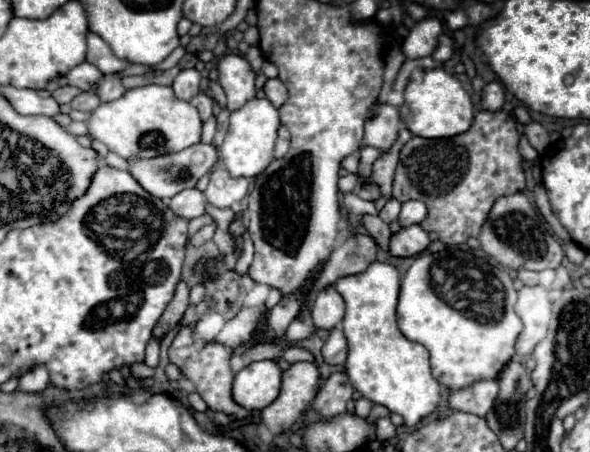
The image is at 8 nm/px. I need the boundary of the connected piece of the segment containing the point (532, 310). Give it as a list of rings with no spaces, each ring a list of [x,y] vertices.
[[[522,287],[518,291],[516,315],[522,319],[522,331],[516,339],[516,353],[530,355],[544,339],[552,315],[552,301],[544,287]]]

